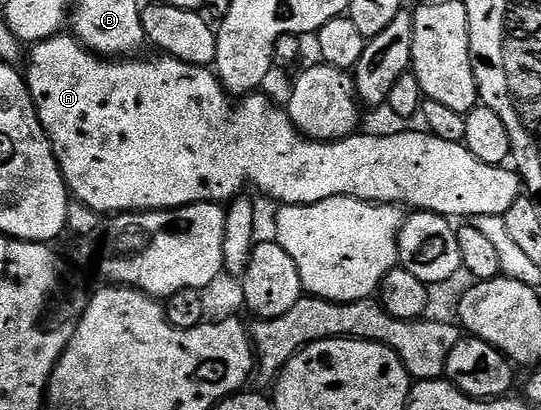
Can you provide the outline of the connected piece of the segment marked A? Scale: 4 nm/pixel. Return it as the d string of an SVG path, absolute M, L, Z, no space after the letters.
M59 34L49 40L39 40L29 49L28 59L25 61L24 75L30 97L34 103L36 114L44 126L47 138L58 159L62 177L66 180L66 187L73 199L93 212L99 214L141 214L143 212L164 212L176 208L184 208L187 204L208 204L211 202L229 202L245 193L251 184L258 192L271 196L282 206L291 204L315 204L324 202L328 198L347 196L357 200L367 200L373 204L397 204L410 210L420 212L434 212L438 216L455 218L454 216L505 216L508 206L516 202L520 195L520 177L517 171L506 166L485 164L480 162L467 150L465 143L444 142L444 138L434 135L429 130L422 132L394 132L391 136L362 136L355 134L346 136L342 140L311 140L299 132L298 127L290 120L290 113L285 107L277 108L268 97L263 94L243 96L235 102L230 93L222 87L221 80L209 67L196 64L186 64L183 60L176 60L169 54L158 54L155 60L138 60L142 58L103 58L82 47L82 43L70 34Z

